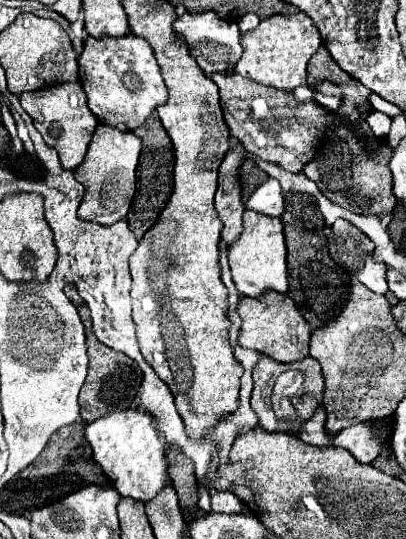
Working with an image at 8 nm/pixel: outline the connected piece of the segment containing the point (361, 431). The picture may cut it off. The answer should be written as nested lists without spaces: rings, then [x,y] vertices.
[[[377,420],[377,422],[359,422],[351,428],[345,428],[341,430],[331,442],[333,446],[339,446],[339,448],[345,448],[347,452],[351,452],[355,456],[357,462],[361,464],[369,464],[377,458],[379,450],[381,450],[381,442],[377,442],[371,434],[371,428],[379,424],[383,426],[383,420]]]

